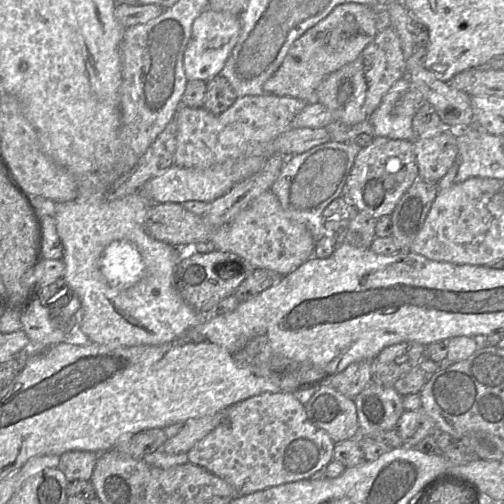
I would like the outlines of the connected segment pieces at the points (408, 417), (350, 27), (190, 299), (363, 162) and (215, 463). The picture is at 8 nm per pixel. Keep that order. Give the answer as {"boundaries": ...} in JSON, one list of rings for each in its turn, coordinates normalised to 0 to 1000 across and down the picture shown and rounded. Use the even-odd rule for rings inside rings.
{"boundaries":[[[[835,812],[802,813],[784,851],[802,885],[810,887],[823,887],[837,871],[871,855],[861,835]]],[[[710,6],[667,12],[651,32],[613,56],[577,89],[552,139],[524,165],[526,187],[611,200],[643,155],[702,121],[748,69],[746,26]]],[[[423,496],[357,510],[343,546],[343,571],[381,615],[403,621],[421,613],[444,589],[462,583],[476,562],[496,544],[500,530],[460,502]]],[[[742,274],[708,304],[679,379],[679,391],[708,421],[738,433],[774,429],[800,385],[831,357],[819,280]]],[[[575,778],[520,780],[438,815],[437,839],[369,899],[373,917],[405,929],[456,958],[474,982],[601,950],[645,946],[645,927],[661,913],[665,877],[621,843],[603,802]]]]}

